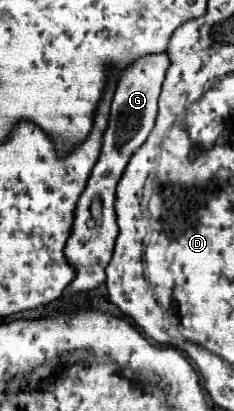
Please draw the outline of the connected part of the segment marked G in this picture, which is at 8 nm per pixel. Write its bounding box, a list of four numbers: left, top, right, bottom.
[64,51,170,291]

